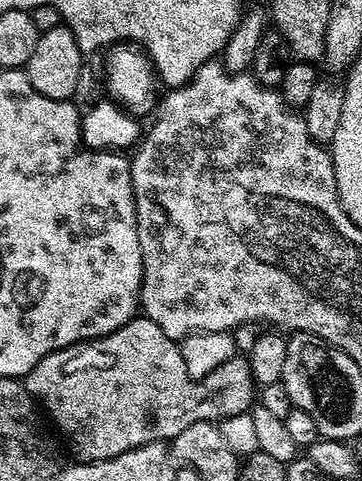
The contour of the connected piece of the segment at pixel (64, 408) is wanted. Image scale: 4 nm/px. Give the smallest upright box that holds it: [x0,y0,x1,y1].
[22,315,257,462]

